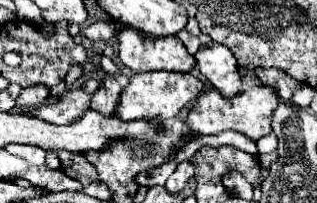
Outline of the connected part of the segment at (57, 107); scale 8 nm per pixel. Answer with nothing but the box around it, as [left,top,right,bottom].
[28,89,90,125]

